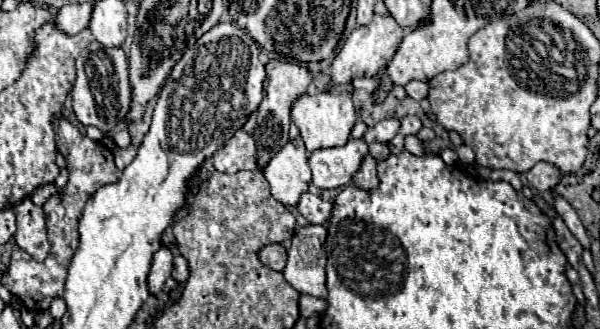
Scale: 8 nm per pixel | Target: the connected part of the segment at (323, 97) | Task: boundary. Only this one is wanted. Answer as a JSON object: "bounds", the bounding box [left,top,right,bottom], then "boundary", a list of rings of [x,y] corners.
{"bounds":[292,91,356,151],"boundary":[[[318,91],[314,95],[300,95],[292,105],[292,121],[300,129],[300,137],[308,151],[322,147],[344,145],[350,137],[350,129],[356,123],[356,109],[352,105],[352,95],[348,91]]]}

